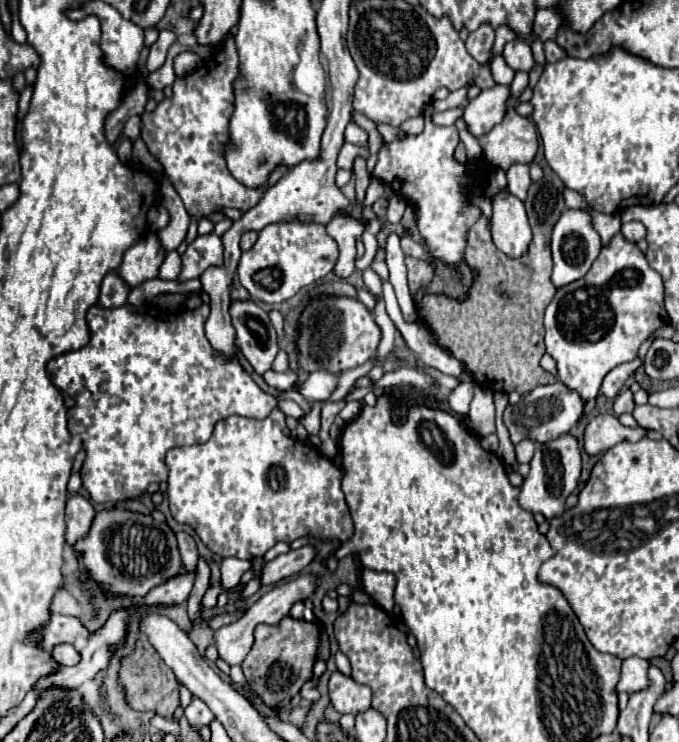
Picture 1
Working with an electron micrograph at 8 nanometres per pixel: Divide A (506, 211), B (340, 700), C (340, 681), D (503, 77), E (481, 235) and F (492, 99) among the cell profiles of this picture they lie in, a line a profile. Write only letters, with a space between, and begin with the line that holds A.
A
B C
D
E
F

